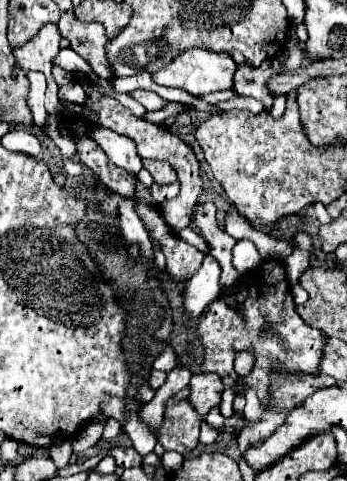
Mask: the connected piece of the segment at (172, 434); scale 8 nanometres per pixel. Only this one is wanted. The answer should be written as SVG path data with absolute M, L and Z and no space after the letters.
M167 401L165 419L157 439L163 443L165 451L175 449L185 455L199 445L199 429L201 429L201 415L193 413L193 405L189 401L181 403Z

